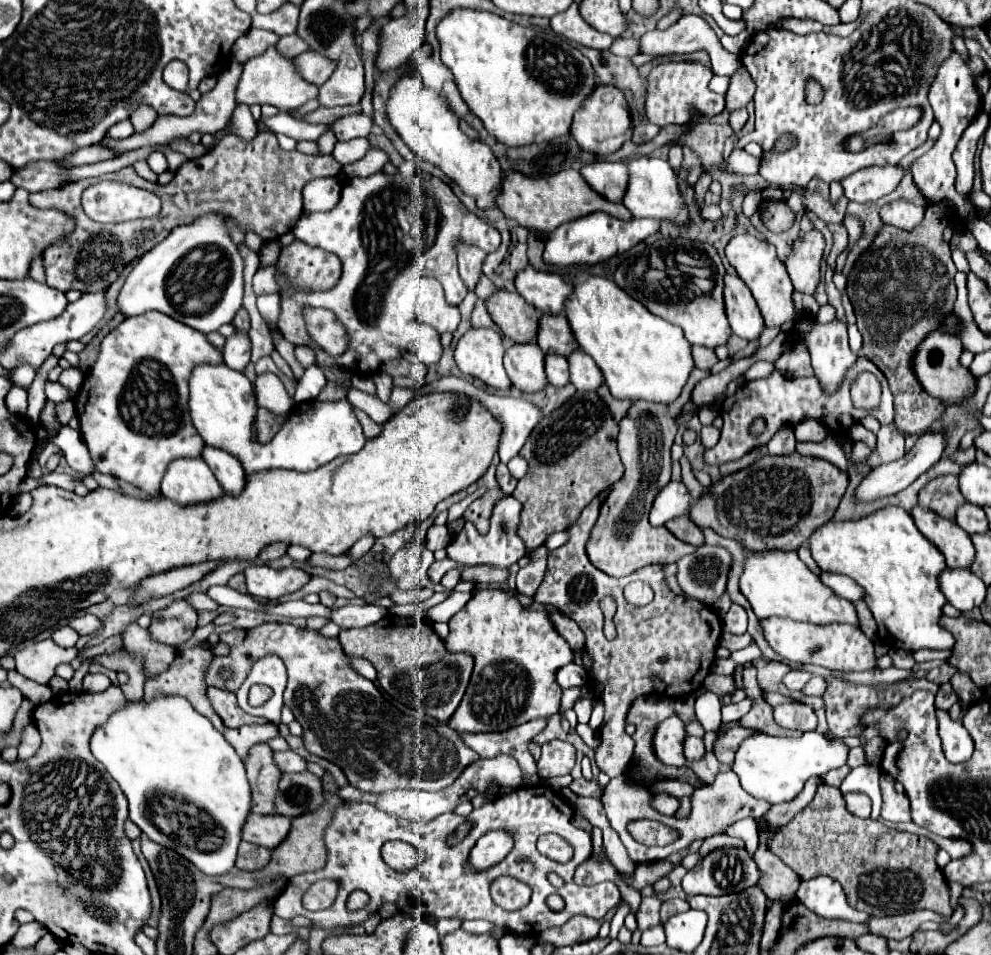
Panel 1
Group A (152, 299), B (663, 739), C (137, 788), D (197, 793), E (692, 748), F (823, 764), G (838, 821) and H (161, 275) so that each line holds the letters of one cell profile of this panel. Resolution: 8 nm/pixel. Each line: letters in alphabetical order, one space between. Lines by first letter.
A H
B
C D
E
F
G

